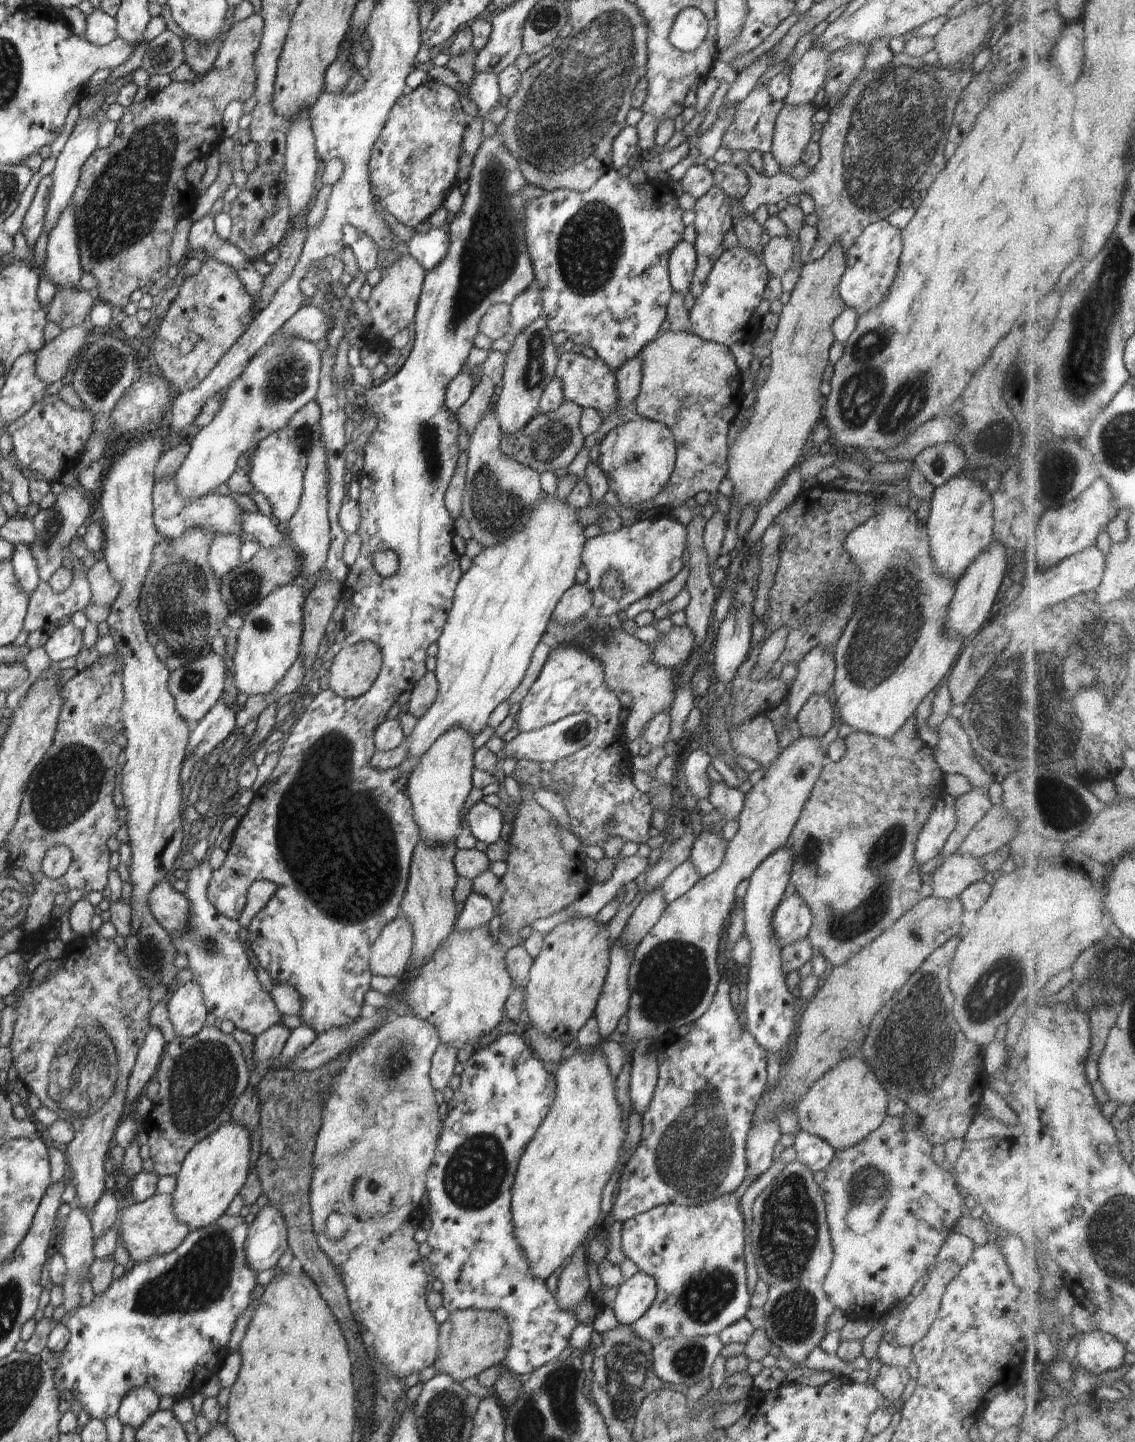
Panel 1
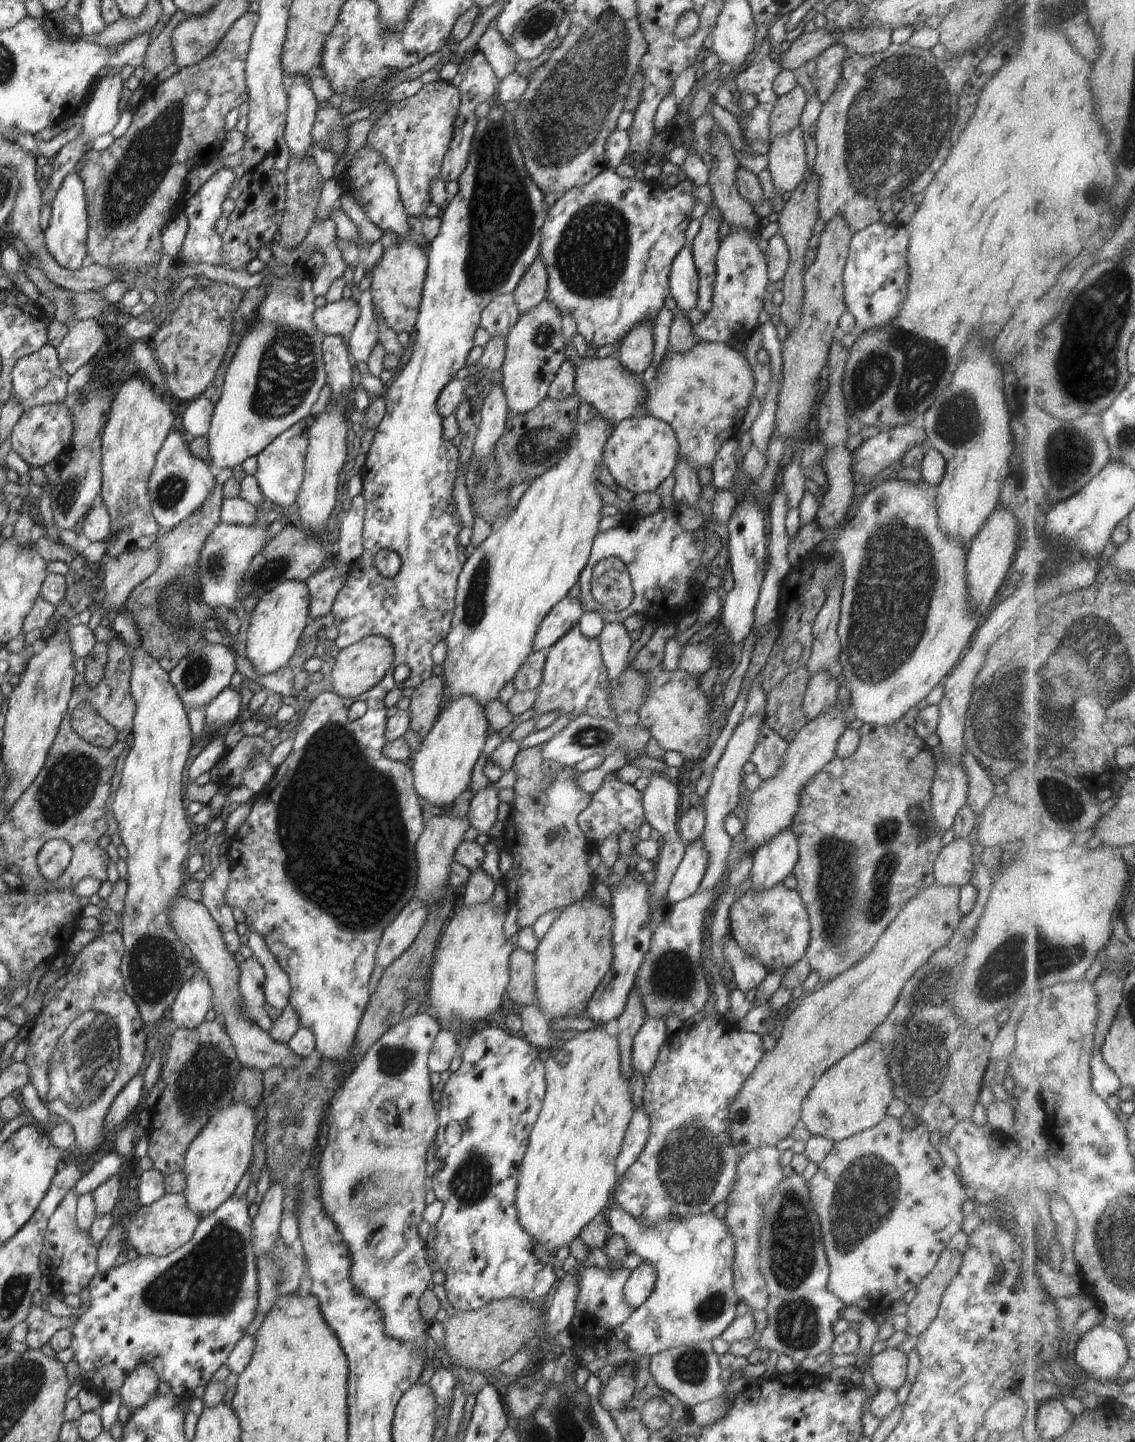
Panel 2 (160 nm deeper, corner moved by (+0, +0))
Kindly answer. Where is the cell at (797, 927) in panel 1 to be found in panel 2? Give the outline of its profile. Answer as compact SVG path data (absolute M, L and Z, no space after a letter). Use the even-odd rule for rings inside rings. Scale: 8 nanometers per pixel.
M783 882L765 889L748 889L744 896L736 899L729 908L729 929L732 938L738 946L754 960L757 960L768 973L789 969L800 959L804 958L810 940L812 926L800 895L792 889L786 888Z

